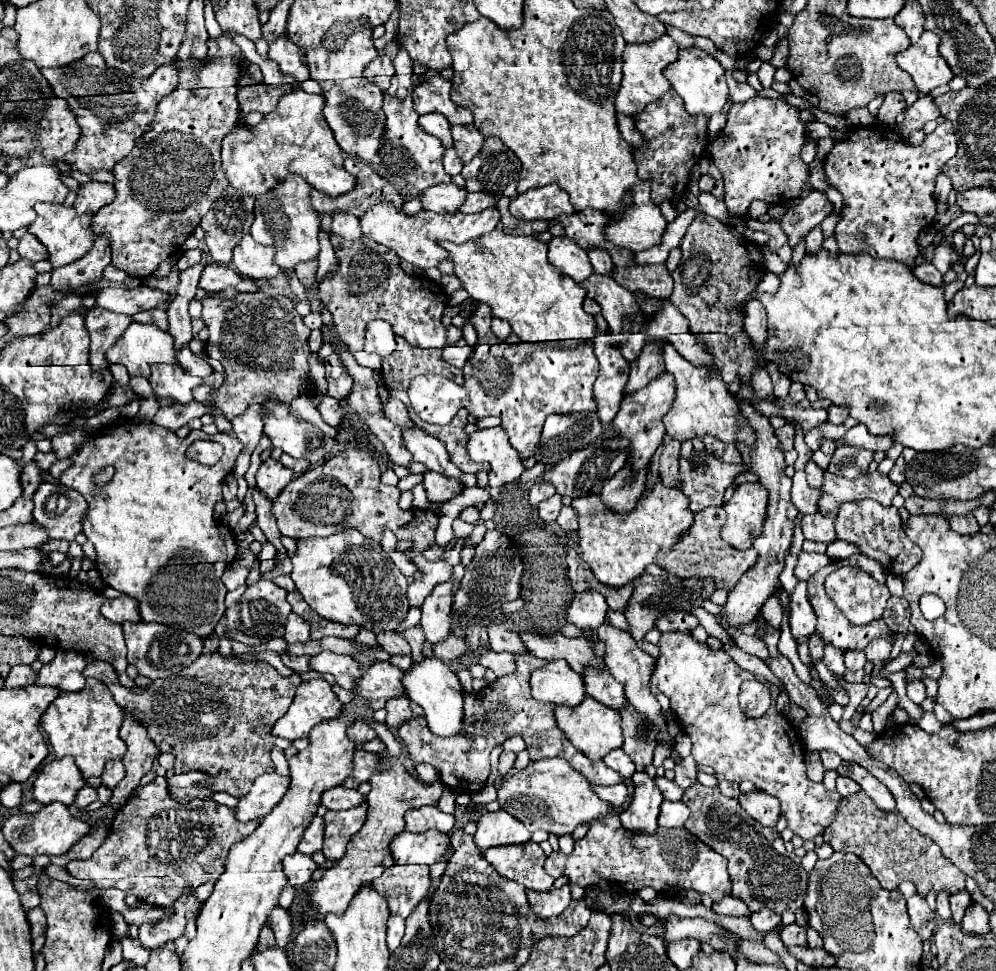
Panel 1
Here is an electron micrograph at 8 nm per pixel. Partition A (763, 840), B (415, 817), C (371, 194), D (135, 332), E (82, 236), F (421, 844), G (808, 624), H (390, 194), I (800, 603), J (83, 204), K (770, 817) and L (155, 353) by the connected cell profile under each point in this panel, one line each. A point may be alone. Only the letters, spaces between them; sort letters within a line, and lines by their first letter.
A
B
C H
D L
E
F
G I
J
K

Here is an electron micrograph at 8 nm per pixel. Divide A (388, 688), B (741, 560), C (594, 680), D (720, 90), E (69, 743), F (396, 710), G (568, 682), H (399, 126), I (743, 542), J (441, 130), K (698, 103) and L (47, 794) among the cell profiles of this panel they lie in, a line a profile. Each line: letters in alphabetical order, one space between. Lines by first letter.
A
B
C
D K
E
F
G
H
I
J
L

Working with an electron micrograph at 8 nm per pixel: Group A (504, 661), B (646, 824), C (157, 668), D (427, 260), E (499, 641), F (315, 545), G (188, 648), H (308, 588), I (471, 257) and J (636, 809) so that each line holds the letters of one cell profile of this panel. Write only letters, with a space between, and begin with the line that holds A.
A
B J
C G
D
E
F H
I

